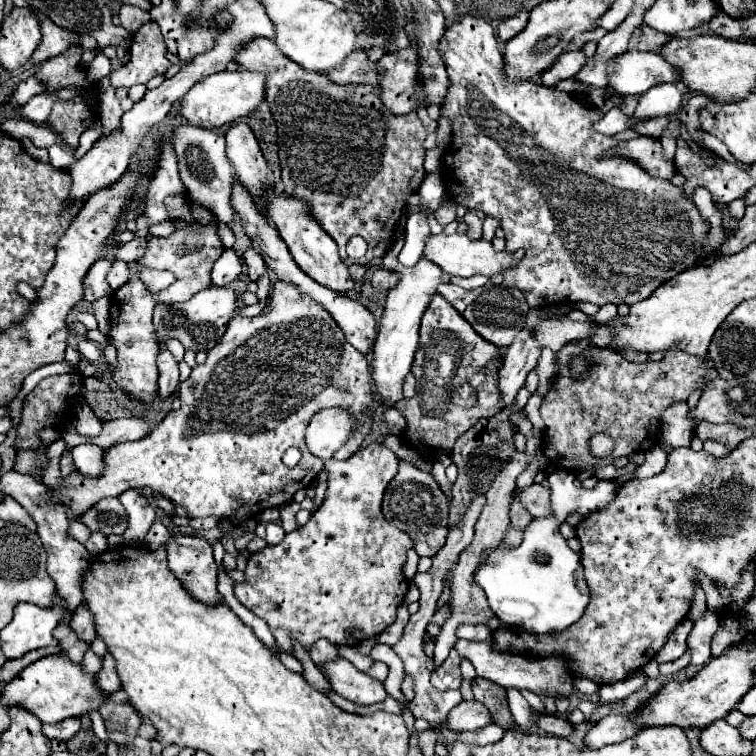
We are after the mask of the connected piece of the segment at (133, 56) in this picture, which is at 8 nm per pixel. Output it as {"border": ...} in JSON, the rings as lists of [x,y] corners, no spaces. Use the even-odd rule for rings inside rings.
{"border":[[[150,21],[140,27],[136,35],[132,35],[130,59],[120,69],[110,71],[108,79],[114,89],[118,87],[134,87],[138,83],[148,83],[156,75],[164,75],[170,67],[166,59],[166,43],[162,41],[162,33],[158,23]]]}

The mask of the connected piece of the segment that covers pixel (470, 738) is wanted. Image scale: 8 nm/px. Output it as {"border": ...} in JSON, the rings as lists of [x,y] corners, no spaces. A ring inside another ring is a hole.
{"border":[[[490,723],[480,731],[454,733],[454,731],[446,729],[446,725],[444,725],[444,729],[440,729],[440,735],[446,737],[446,741],[466,741],[466,743],[476,743],[476,745],[486,745],[486,743],[500,741],[502,735],[504,735],[504,729],[500,725],[496,725],[496,723]]]}

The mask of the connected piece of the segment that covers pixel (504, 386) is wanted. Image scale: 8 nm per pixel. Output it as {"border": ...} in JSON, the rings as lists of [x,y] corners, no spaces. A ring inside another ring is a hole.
{"border":[[[530,309],[526,329],[522,329],[514,337],[514,341],[510,343],[510,347],[504,355],[502,367],[498,369],[498,391],[502,395],[504,409],[514,403],[518,391],[522,389],[522,385],[526,381],[526,375],[536,367],[536,361],[540,357],[542,347],[532,337],[532,327],[536,325],[536,321],[540,321],[538,311]]]}

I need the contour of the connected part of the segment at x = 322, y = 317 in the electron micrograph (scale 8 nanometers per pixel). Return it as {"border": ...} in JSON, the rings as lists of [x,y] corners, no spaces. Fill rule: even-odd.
{"border":[[[276,281],[272,301],[260,315],[236,315],[228,321],[226,333],[218,345],[208,351],[206,363],[196,365],[190,379],[180,383],[180,401],[182,407],[178,411],[170,411],[142,441],[106,449],[104,469],[98,477],[88,479],[82,477],[82,473],[72,471],[68,477],[62,477],[62,485],[58,489],[48,491],[54,503],[62,503],[66,507],[68,519],[84,515],[104,497],[118,497],[132,487],[150,487],[182,505],[188,519],[216,517],[238,527],[248,519],[254,519],[264,509],[290,503],[294,493],[310,487],[324,469],[324,461],[312,455],[304,441],[306,427],[314,413],[328,407],[340,407],[360,421],[360,427],[356,427],[352,437],[334,453],[334,459],[348,459],[354,455],[372,427],[372,419],[366,415],[366,407],[372,403],[372,381],[366,357],[360,355],[360,351],[350,349],[344,333],[316,301],[300,297],[294,285],[286,285],[282,281]],[[288,447],[298,447],[302,451],[302,459],[294,469],[288,469],[282,463],[282,455]]]}

